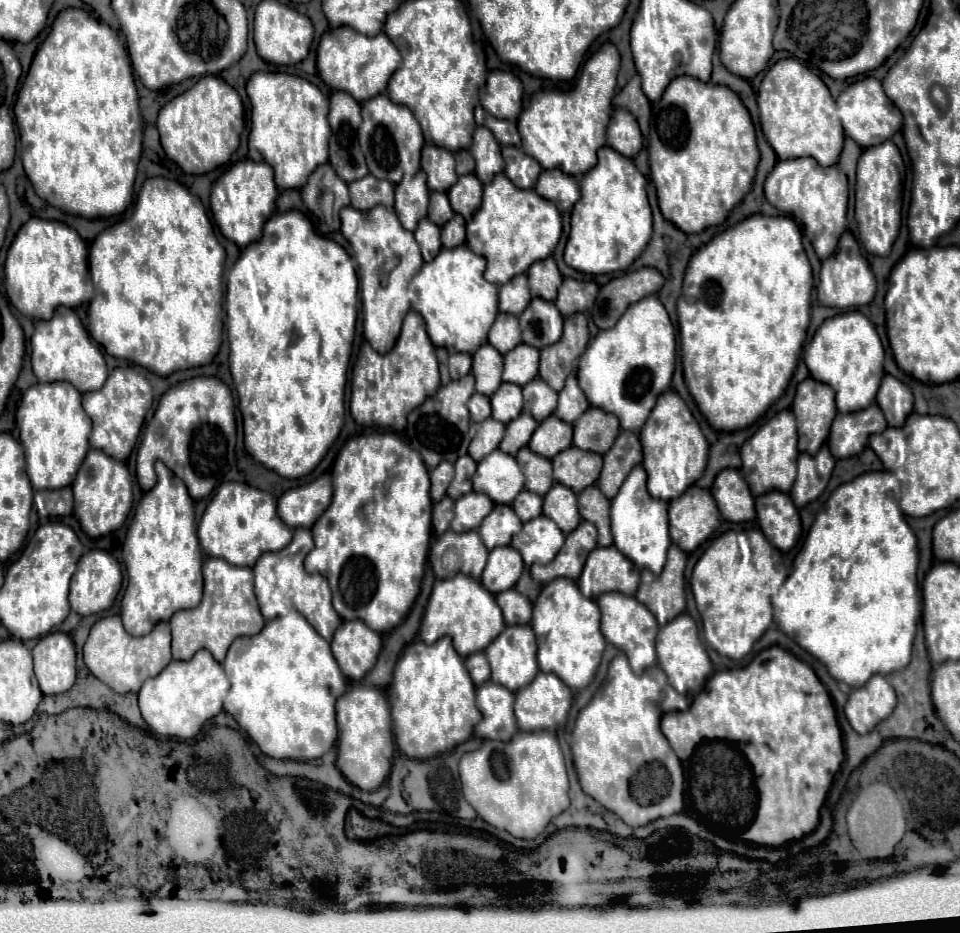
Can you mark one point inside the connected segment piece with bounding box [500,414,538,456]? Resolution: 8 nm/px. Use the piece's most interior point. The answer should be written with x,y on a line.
518,433

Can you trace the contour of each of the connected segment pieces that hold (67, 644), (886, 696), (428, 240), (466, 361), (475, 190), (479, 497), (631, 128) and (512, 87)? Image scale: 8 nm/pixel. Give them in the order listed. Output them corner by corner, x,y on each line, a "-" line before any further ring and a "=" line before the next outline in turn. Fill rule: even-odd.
52,632
38,640
32,648
34,674
42,694
62,694
76,680
76,650
74,642
64,632
=
874,674
864,686
850,692
844,714
858,734
868,734
878,722
890,716
894,706
894,688
884,676
=
424,218
424,220
420,220
420,226
416,228
414,236
416,236
416,242
420,244
424,262
432,262
434,256
436,256
436,254
440,252
440,248
442,248
440,228
438,228
434,222
430,222
428,218
=
450,354
448,368
450,368
450,378
452,380
460,380
470,372
472,356
470,354
=
474,174
460,176
456,186
452,186
452,190
448,190
448,198
450,198
452,210
456,214
464,216
464,220
468,220
468,218
472,218
472,214
476,212
476,208
482,202
482,182
=
478,492
464,494
464,498
456,500
454,520
452,520
450,528
454,532
476,530
480,526
480,522
490,514
492,508
494,508
494,502
486,494
478,494
=
624,108
614,110
612,120
608,124
606,138
608,138
608,146
624,154
626,158
634,158
642,148
642,134
640,134
638,122
=
492,70
488,74
486,94
480,102
492,116
516,120
522,110
522,82
512,72

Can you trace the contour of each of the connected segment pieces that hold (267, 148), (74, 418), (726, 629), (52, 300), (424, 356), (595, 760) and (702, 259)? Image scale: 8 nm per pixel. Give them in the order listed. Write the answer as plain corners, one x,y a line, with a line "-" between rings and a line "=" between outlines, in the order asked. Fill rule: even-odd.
256,72
246,84
246,92
252,102
252,130
248,136
250,148
254,148
264,162
274,168
276,186
284,188
300,188
308,180
308,176
324,162
328,162
328,140
330,140
330,126
328,126
328,100
326,96
308,80
284,74
284,72
=
70,382
34,384
24,392
16,412
16,424
26,452
26,472
34,490
64,488
74,482
76,470
88,452
88,434
92,428
80,400
82,394
=
758,528
744,532
730,530
718,536
698,560
690,586
701,615
703,639
718,654
736,660
746,656
754,642
772,624
770,596
774,586
774,572
778,588
786,580
788,572
782,564
780,552
-
748,576
752,580
748,580
=
30,218
16,234
12,246
8,248
8,256
6,256
6,266
4,266
4,286
6,286
6,294
10,298
10,302
14,304
14,308
30,318
36,320
44,320
44,318
52,318
54,310
58,306
68,306
68,308
76,308
84,302
92,300
92,280
88,278
88,246
86,242
76,236
76,230
56,222
56,220
42,220
42,218
=
410,310
404,318
400,338
388,354
378,354
368,344
362,344
358,360
352,368
350,414
362,426
380,426
386,430
404,430
406,416
420,406
440,386
438,360
434,346
426,334
424,318
=
618,654
610,662
606,686
594,694
594,698
580,710
576,718
572,732
572,756
580,786
604,808
616,812
628,826
644,826
656,818
678,814
684,808
682,764
660,730
662,716
676,710
688,710
688,700
676,694
676,690
668,684
666,674
658,666
650,666
642,674
636,674
628,666
624,654
=
754,214
754,216
746,218
746,220
742,220
740,224
736,224
734,228
714,236
706,246
702,246
690,258
686,274
684,274
682,294
680,294
678,304
676,304
678,326
680,326
680,352
682,352
682,366
684,366
686,386
690,390
690,394
694,396
700,412
706,416
706,420
710,422
712,428
722,430
722,432
744,430
750,424
754,424
782,396
782,392
786,390
786,386
788,386
788,382
790,382
790,378
792,378
792,374
796,370
800,352
802,352
802,346
804,346
804,340
806,340
806,330
808,330
808,324
810,324
812,282
814,282
812,280
812,268
810,268
810,262
808,262
804,246
802,246
800,228
798,228
798,224
792,218
784,218
784,216
772,218
772,216

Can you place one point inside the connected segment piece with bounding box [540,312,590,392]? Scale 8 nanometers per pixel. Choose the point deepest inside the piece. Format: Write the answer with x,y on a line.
557,361

